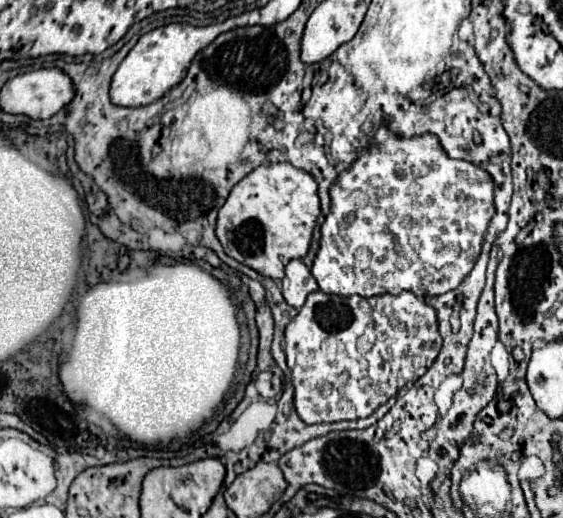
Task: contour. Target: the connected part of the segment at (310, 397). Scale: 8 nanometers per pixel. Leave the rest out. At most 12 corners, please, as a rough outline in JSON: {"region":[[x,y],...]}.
{"region":[[314,291],[282,347],[306,425],[372,415],[438,357],[410,291]]}

